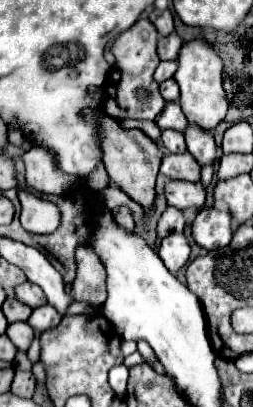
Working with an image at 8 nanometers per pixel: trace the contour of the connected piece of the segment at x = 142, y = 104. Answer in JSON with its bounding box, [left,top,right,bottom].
[103,19,165,121]

